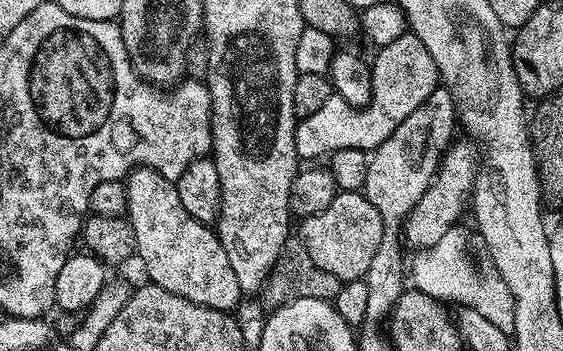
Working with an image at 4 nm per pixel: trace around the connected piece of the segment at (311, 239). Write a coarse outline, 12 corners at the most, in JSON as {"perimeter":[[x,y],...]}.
{"perimeter":[[339,190],[297,236],[343,283],[366,279],[381,212]]}

